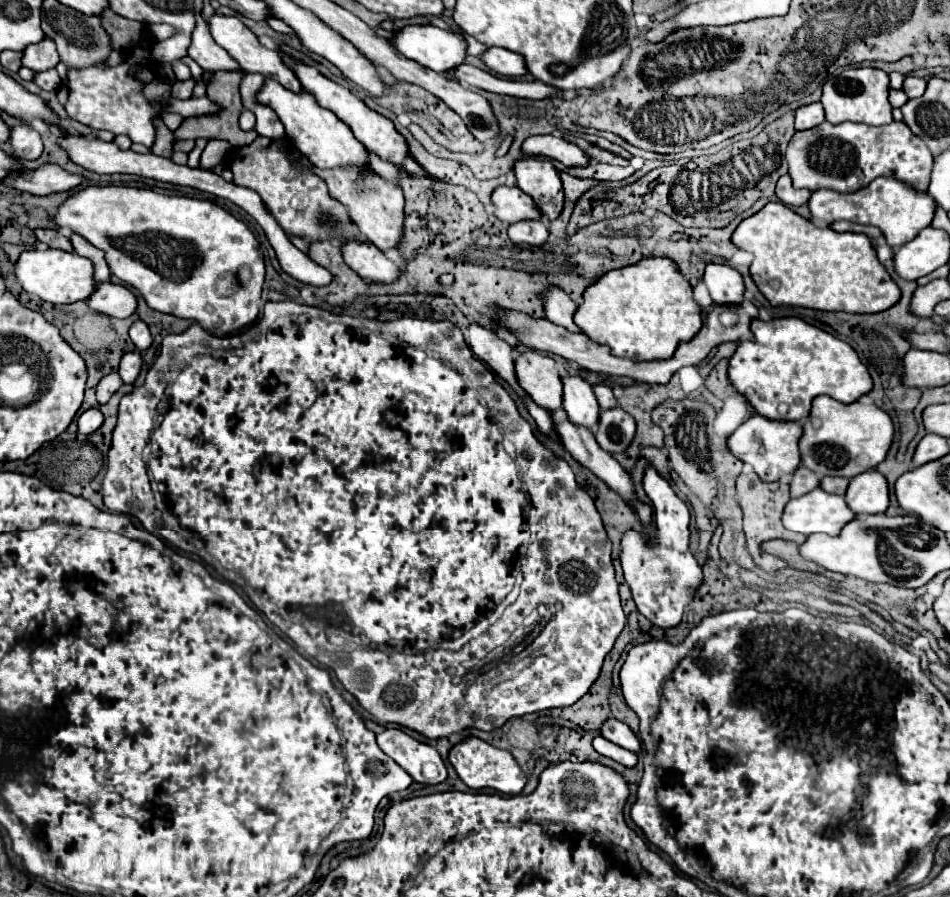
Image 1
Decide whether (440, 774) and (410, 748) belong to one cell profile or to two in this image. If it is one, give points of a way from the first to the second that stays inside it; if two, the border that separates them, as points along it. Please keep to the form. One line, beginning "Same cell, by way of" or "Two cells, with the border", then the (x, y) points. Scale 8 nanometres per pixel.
Same cell, by way of (442, 772), (436, 760), (416, 756)

